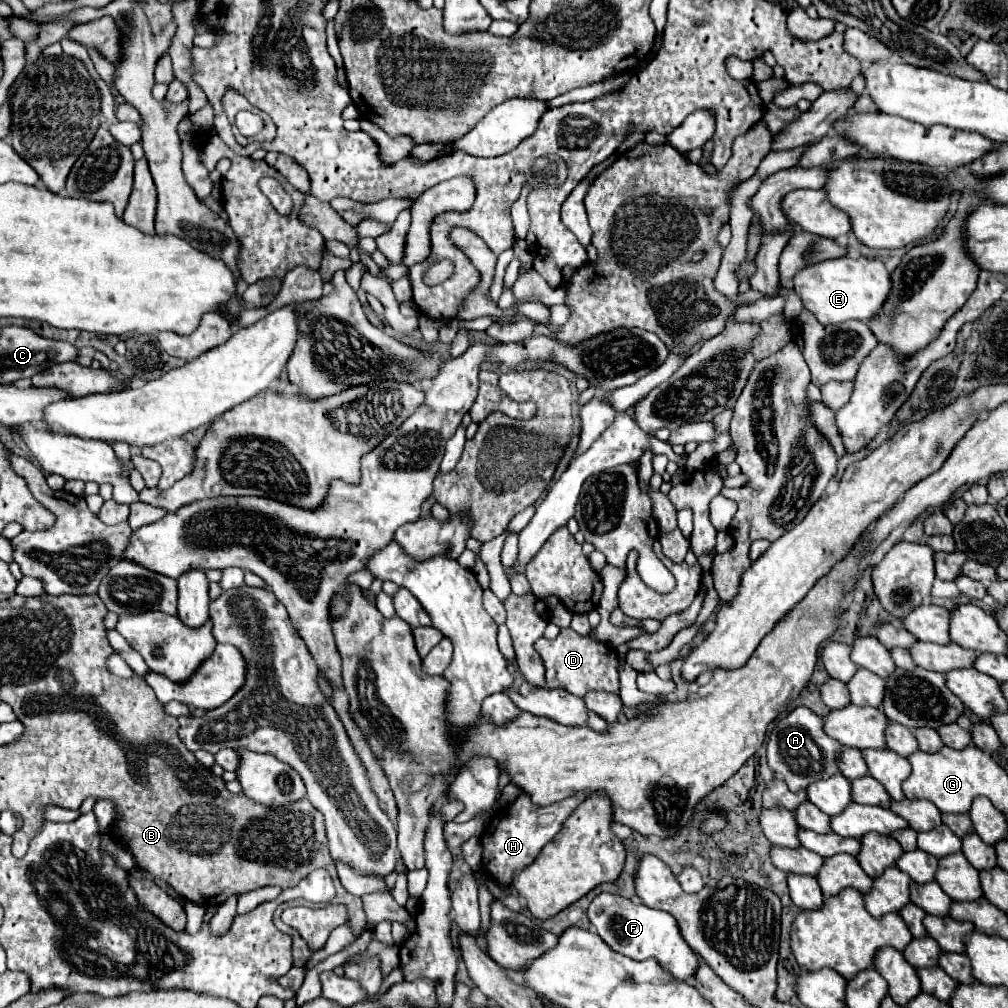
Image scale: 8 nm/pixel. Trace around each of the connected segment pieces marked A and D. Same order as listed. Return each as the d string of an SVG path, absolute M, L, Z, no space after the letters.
M800 706L794 708L784 720L776 722L774 730L770 732L768 766L776 776L780 776L790 786L790 790L798 792L800 788L806 790L810 784L818 782L818 778L830 778L838 774L840 750L842 750L840 742L824 732L824 720L810 708Z
M566 628L560 630L558 638L540 638L534 646L546 668L546 688L560 688L580 698L584 698L588 692L619 694L618 655L606 644L598 642L594 632L582 636L572 628Z

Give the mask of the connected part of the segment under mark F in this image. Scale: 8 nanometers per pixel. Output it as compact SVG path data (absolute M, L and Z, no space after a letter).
M602 892L592 900L588 908L588 918L594 930L612 950L620 950L620 954L626 954L634 960L656 958L658 964L678 980L694 976L698 968L696 954L694 950L690 950L690 946L686 946L684 938L678 934L678 924L670 914L648 908L644 904L634 904L632 900L618 894Z

